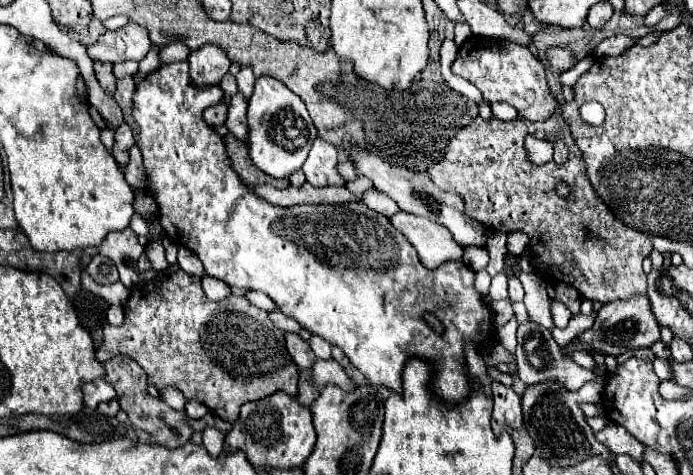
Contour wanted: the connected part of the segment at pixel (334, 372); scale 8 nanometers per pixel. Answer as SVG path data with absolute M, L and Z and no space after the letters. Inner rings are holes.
M333 358L325 360L325 362L315 362L309 372L311 372L311 384L315 384L317 390L321 390L327 384L333 384L333 386L339 386L339 388L351 392L357 386Z

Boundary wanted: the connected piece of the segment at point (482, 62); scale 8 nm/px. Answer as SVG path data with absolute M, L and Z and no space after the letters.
M471 36L459 48L451 72L475 84L487 102L507 102L519 112L521 118L531 122L547 120L557 106L547 88L545 68L541 60L535 58L527 46L509 40L489 40L489 38Z

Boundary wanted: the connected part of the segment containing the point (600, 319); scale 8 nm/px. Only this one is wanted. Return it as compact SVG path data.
M633 296L629 300L615 300L611 304L605 304L599 312L597 312L597 318L595 318L595 324L593 328L581 332L575 336L575 340L571 342L571 346L575 350L581 350L581 352L597 352L597 346L595 346L595 338L611 338L611 334L615 338L629 338L629 332L625 330L635 330L639 332L639 348L649 348L651 344L655 344L659 340L659 324L651 312L651 306L649 306L649 300L647 296Z

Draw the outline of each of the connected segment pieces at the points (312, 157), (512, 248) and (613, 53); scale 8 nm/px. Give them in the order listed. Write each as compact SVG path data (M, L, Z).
M317 138L313 142L313 148L309 152L307 162L303 164L303 172L307 176L307 182L313 186L329 186L329 184L341 186L341 184L345 184L343 178L335 170L337 162L339 162L337 150L331 144Z
M513 232L507 235L507 250L514 256L521 256L527 252L527 246L529 246L529 240L523 232Z
M613 35L603 40L598 45L597 50L594 49L594 54L597 58L617 57L634 44L635 40L630 36Z

